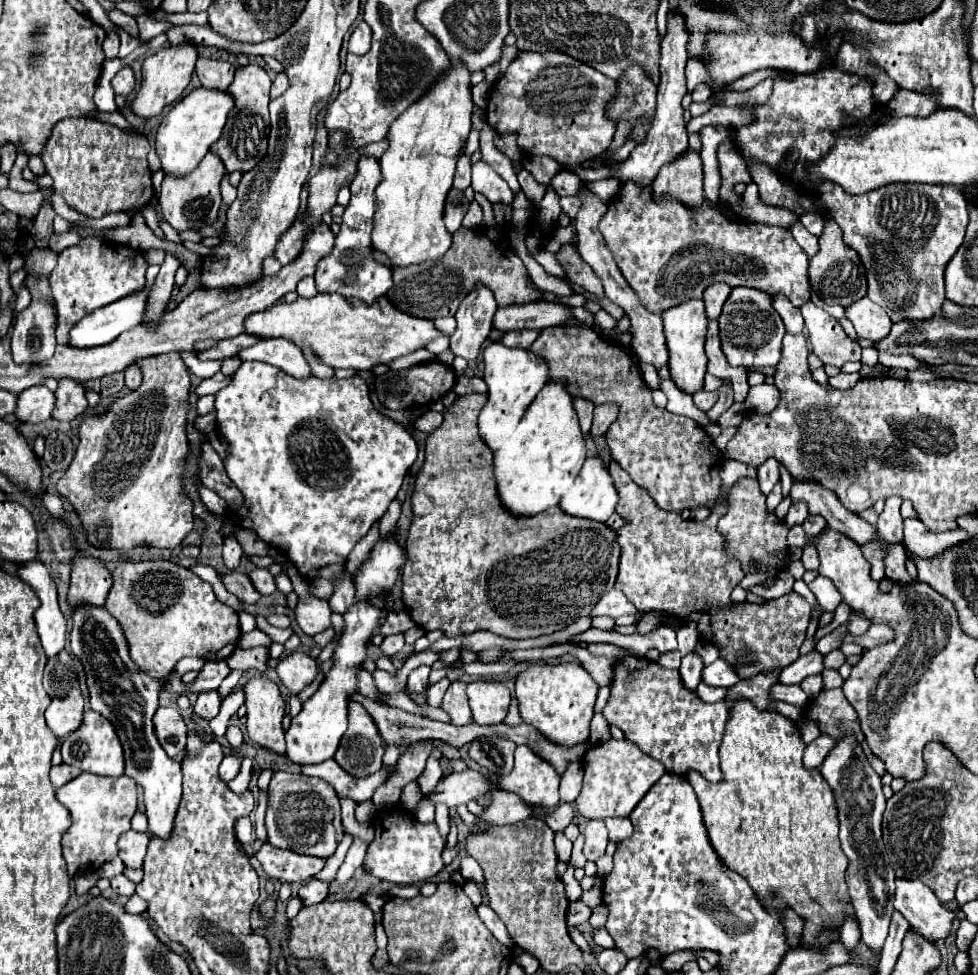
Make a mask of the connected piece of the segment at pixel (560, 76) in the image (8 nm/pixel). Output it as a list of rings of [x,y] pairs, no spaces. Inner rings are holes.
[[[519,52],[505,74],[495,82],[491,90],[491,108],[487,104],[487,122],[495,132],[515,132],[519,136],[519,148],[525,154],[541,154],[557,160],[559,164],[581,164],[595,156],[601,156],[617,130],[613,118],[607,116],[607,104],[617,96],[619,86],[615,80],[603,76],[595,68],[563,54],[563,52]]]

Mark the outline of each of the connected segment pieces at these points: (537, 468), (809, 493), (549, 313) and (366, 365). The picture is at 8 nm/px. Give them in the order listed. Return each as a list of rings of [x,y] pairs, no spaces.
[[[551,380],[545,384],[523,414],[513,436],[503,440],[499,450],[493,450],[499,496],[511,514],[533,516],[559,504],[563,492],[567,492],[571,480],[575,480],[583,466],[585,440],[573,406],[575,398],[565,388],[565,380]]]
[[[793,480],[791,500],[793,502],[795,500],[805,500],[809,504],[811,514],[821,514],[833,530],[849,536],[859,546],[869,544],[873,540],[879,540],[877,528],[873,524],[865,522],[855,512],[847,510],[839,502],[835,492],[827,490],[825,486],[821,486],[815,480]]]
[[[539,300],[535,304],[517,304],[511,308],[497,308],[493,328],[511,332],[511,330],[543,330],[547,326],[561,326],[573,318],[571,306],[561,302]]]
[[[317,294],[313,298],[297,298],[291,304],[275,304],[265,312],[249,316],[247,334],[259,334],[261,338],[289,338],[297,346],[313,348],[327,366],[353,368],[357,372],[371,370],[377,364],[389,364],[393,358],[425,348],[439,336],[447,336],[437,330],[431,320],[415,318],[399,310],[387,296],[381,296],[371,306],[363,306],[351,304],[337,294]]]

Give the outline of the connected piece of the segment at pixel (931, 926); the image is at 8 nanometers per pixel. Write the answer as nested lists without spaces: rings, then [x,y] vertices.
[[[897,878],[895,910],[899,910],[919,934],[925,934],[933,942],[943,940],[951,930],[951,922],[959,916],[943,908],[921,880],[909,878]]]

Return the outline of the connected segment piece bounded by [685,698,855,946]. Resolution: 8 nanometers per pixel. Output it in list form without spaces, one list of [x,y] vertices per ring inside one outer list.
[[[741,698],[735,700],[729,708],[725,736],[719,746],[723,780],[709,782],[693,770],[689,770],[685,778],[699,798],[709,840],[721,860],[749,882],[765,908],[775,908],[779,912],[795,908],[795,912],[799,912],[799,916],[807,920],[807,928],[803,930],[805,946],[821,946],[831,942],[831,938],[827,936],[829,932],[839,930],[843,920],[855,914],[851,906],[847,908],[849,900],[845,870],[849,860],[839,848],[835,798],[831,796],[831,788],[827,788],[823,776],[819,776],[815,768],[807,770],[803,766],[803,750],[805,742],[791,718],[785,718],[777,712],[759,712],[755,704],[751,704],[751,700]]]

